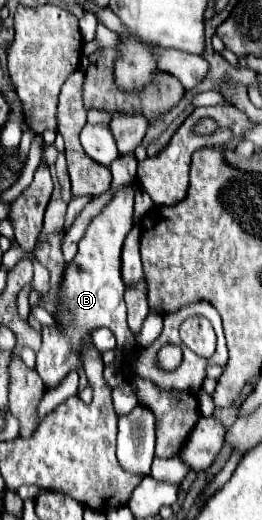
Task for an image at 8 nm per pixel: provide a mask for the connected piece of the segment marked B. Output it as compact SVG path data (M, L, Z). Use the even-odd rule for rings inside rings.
M126 184L118 188L114 198L94 216L78 242L78 254L72 264L66 266L64 284L62 284L62 308L56 328L42 328L42 346L36 354L36 372L48 388L60 384L70 370L80 364L82 338L84 332L106 326L118 340L118 350L124 354L138 348L134 336L128 332L126 324L126 304L124 304L124 284L120 276L120 254L126 234L132 230L132 210L134 210L134 188Z

